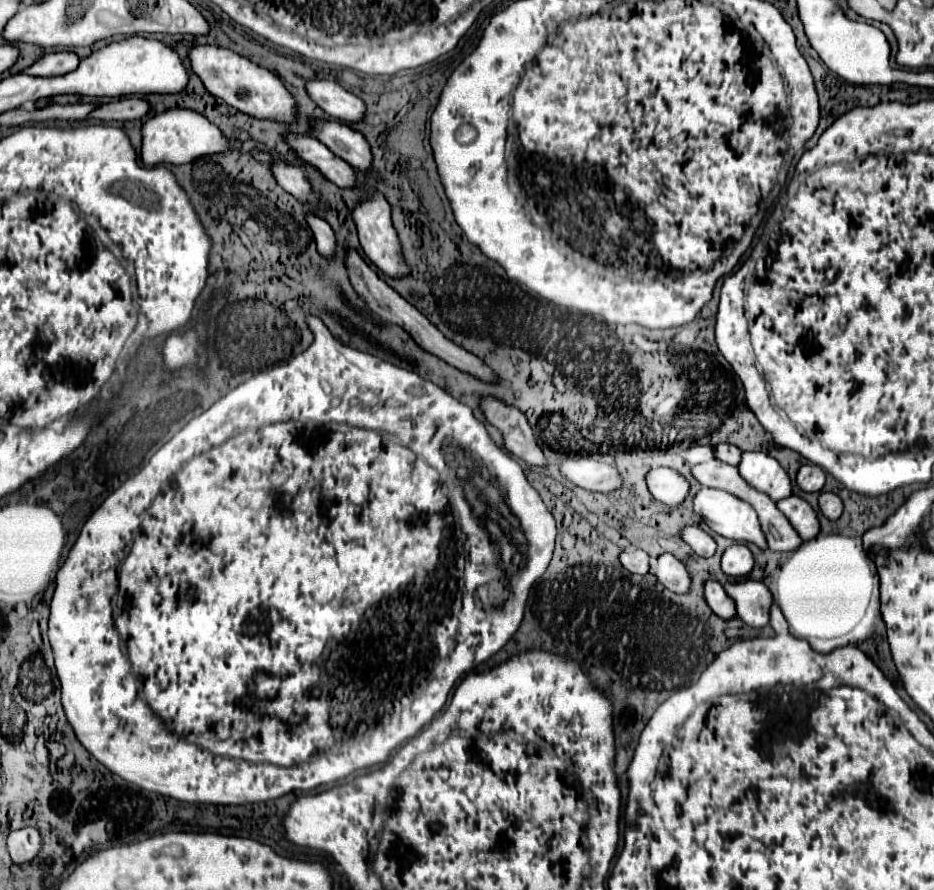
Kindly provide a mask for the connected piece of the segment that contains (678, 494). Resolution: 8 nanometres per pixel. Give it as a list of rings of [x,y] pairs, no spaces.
[[[652,468],[646,474],[646,486],[656,500],[668,506],[680,504],[688,492],[688,482],[670,468]]]

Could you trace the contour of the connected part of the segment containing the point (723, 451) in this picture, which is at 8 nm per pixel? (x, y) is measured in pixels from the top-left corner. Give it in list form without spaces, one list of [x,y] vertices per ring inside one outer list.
[[[718,444],[718,446],[714,446],[714,458],[720,460],[720,462],[726,462],[730,466],[738,466],[740,454],[742,454],[742,450],[736,448],[734,444]]]

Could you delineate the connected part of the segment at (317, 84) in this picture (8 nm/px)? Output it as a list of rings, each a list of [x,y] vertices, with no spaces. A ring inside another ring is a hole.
[[[306,80],[308,96],[332,118],[358,122],[364,116],[364,102],[334,80]]]

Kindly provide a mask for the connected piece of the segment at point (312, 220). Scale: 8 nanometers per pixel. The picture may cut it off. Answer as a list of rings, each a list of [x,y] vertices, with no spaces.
[[[312,210],[306,212],[306,222],[308,222],[310,230],[314,232],[314,238],[316,238],[316,244],[318,244],[318,252],[324,254],[324,256],[330,256],[334,252],[334,246],[336,246],[334,230],[330,228],[330,224],[324,218],[320,218],[316,212],[312,212]]]

